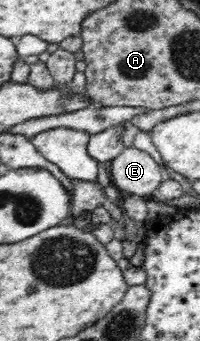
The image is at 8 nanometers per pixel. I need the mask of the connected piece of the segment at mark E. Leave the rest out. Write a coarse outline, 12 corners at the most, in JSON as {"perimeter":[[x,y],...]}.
{"perimeter":[[136,147],[110,162],[114,190],[154,197],[161,166]]}

